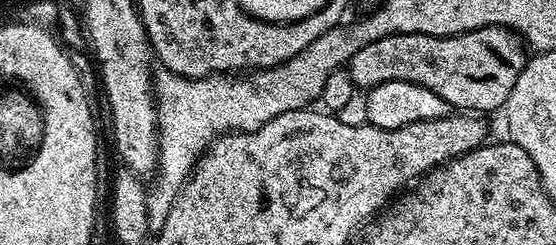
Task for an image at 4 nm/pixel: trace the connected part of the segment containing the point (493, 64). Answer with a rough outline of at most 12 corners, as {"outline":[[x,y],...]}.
{"outline":[[516,30],[383,36],[353,85],[403,80],[454,111],[500,111],[526,61]]}

